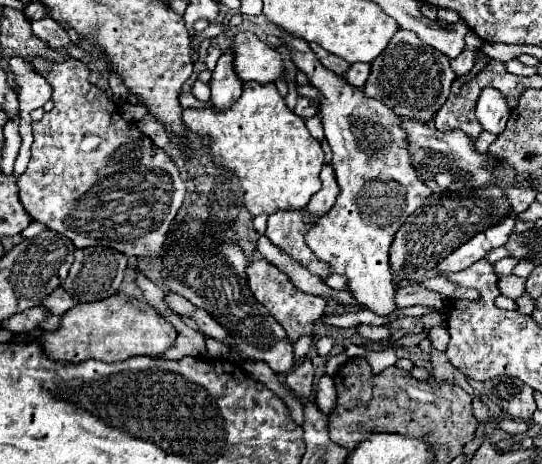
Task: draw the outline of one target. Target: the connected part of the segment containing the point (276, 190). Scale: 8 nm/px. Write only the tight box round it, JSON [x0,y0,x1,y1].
[183,81,325,215]

